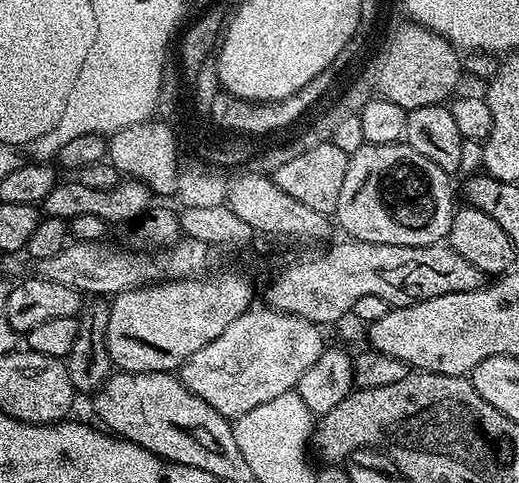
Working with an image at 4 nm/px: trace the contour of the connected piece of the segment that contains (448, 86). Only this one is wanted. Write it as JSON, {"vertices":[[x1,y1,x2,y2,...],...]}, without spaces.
{"vertices":[[407,23,393,30,384,53,376,60,375,91,405,110,444,104,456,92,456,83,462,77,461,53,446,37,421,24]]}

